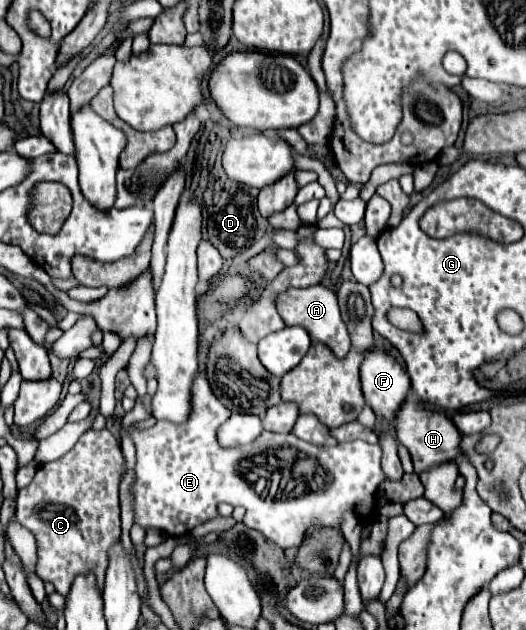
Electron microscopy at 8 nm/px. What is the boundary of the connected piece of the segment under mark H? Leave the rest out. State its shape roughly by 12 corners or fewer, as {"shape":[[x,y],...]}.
{"shape":[[404,400],[396,438],[422,472],[458,456],[444,412]]}

